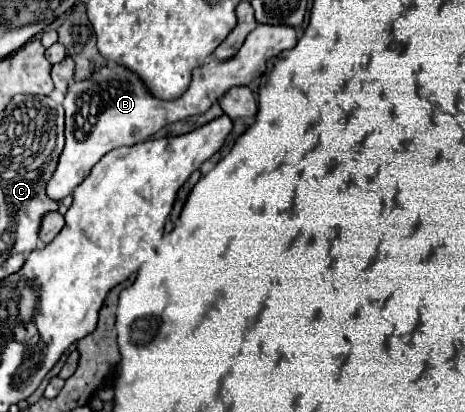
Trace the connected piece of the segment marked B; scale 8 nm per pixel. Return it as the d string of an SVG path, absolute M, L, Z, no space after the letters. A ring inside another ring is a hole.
M258 25L246 37L242 49L232 59L206 59L200 67L196 67L192 71L190 87L172 101L154 97L144 81L134 71L122 65L106 65L94 71L90 79L72 81L62 103L66 109L66 147L48 187L50 197L62 201L66 195L72 195L72 191L88 177L92 167L108 151L122 145L136 145L140 141L146 141L150 135L166 125L208 111L212 103L216 103L230 87L248 85L252 79L260 77L266 71L268 59L276 57L286 49L292 49L294 45L296 29L280 25Z

